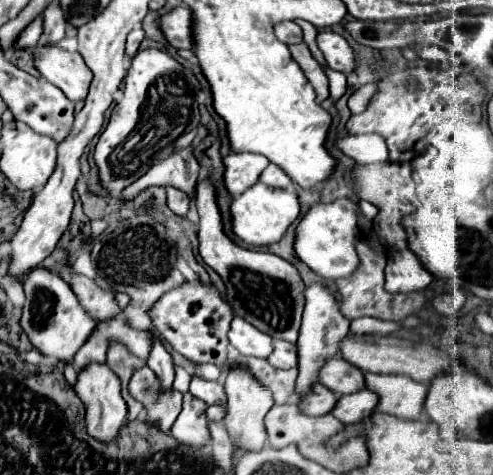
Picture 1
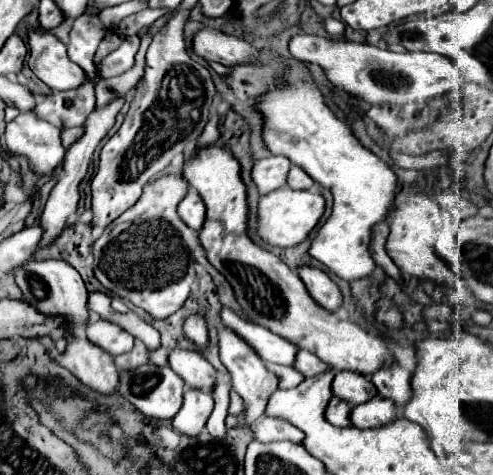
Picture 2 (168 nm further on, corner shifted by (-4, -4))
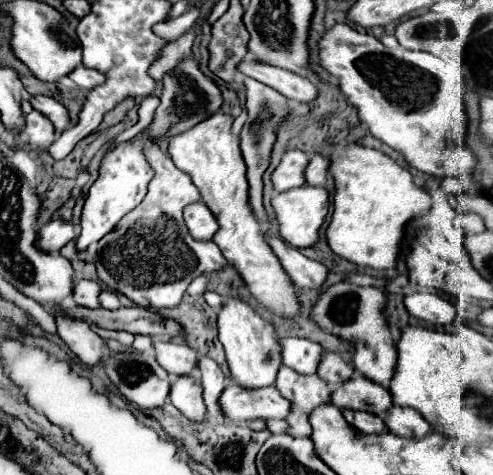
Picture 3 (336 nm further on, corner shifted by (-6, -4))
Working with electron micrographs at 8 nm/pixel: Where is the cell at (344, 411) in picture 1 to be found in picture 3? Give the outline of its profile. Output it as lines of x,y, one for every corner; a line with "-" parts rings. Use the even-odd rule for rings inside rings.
391,406
383,416
385,428
397,436
425,436
431,426
419,416
419,412
407,406

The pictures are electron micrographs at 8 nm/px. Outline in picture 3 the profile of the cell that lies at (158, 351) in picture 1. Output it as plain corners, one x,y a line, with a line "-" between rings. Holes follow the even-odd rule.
81,280
75,284
75,292
73,292
73,300
79,306
85,308
97,308
99,302
99,294
101,294
101,286
93,280

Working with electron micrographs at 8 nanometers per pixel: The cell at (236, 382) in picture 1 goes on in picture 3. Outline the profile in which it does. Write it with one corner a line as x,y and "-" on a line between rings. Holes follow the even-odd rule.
227,300
219,310
217,326
219,326
219,342
225,348
227,364
237,384
243,388
273,386
277,378
277,370
281,366
279,342
273,326
261,320
257,312
243,300

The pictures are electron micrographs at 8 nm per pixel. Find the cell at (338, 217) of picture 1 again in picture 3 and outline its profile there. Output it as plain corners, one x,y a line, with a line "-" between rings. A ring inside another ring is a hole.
327,144
323,156
329,160
329,174
335,180
333,216
327,228
327,244
331,252
357,266
367,266
373,270
393,268
399,254
399,242
403,238
403,226
413,216
419,216
429,210
431,196
423,188
417,188
413,184
409,170
401,168
393,158
379,150
365,148
359,144

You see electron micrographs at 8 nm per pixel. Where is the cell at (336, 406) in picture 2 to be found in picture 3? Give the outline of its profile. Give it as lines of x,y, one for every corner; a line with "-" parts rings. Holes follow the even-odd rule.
341,410
341,412
343,412
343,418
363,434
379,434
385,430
383,420
377,418
375,414
359,412
359,410

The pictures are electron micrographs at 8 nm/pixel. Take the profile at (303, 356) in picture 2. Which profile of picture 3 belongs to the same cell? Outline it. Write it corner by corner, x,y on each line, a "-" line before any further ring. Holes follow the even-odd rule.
323,350
321,362
317,366
317,376
323,378
331,392
334,392
345,382
351,378
351,366
347,364
347,360
341,354
335,354
331,350

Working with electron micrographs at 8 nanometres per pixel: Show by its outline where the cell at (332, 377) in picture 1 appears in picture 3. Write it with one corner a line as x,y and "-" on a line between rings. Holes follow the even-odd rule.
363,376
349,378
341,388
331,394
331,404
337,408
365,410
375,416
383,416
393,404
391,394
381,384
375,384

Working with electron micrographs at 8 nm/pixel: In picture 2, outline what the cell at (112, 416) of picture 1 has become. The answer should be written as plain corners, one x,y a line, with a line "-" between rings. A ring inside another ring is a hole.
73,336
63,354
59,354
59,364
73,372
85,386
111,394
119,384
119,370
113,356
103,348
97,348
87,338

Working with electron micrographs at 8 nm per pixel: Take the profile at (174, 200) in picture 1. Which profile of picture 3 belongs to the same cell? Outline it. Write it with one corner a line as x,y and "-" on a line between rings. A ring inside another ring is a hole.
203,200
185,206
183,218
191,236
197,240
211,240
211,236
217,232
217,220
211,210
203,204

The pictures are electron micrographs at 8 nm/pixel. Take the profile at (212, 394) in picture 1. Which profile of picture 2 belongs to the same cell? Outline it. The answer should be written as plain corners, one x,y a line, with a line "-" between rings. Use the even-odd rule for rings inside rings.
173,348
169,352
169,366
183,378
189,388
211,390
217,380
217,370
195,350

